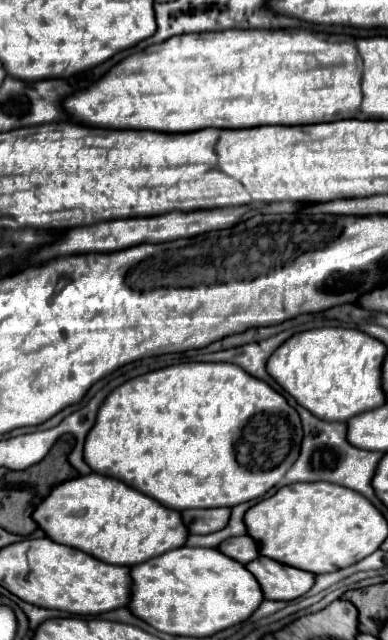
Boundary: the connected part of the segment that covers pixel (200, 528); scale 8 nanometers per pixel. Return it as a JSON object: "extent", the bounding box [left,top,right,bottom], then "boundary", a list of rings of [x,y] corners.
{"extent":[181,508,231,534],"boundary":[[[209,508],[209,510],[185,510],[181,512],[185,526],[193,534],[211,534],[223,530],[231,518],[229,508]]]}

